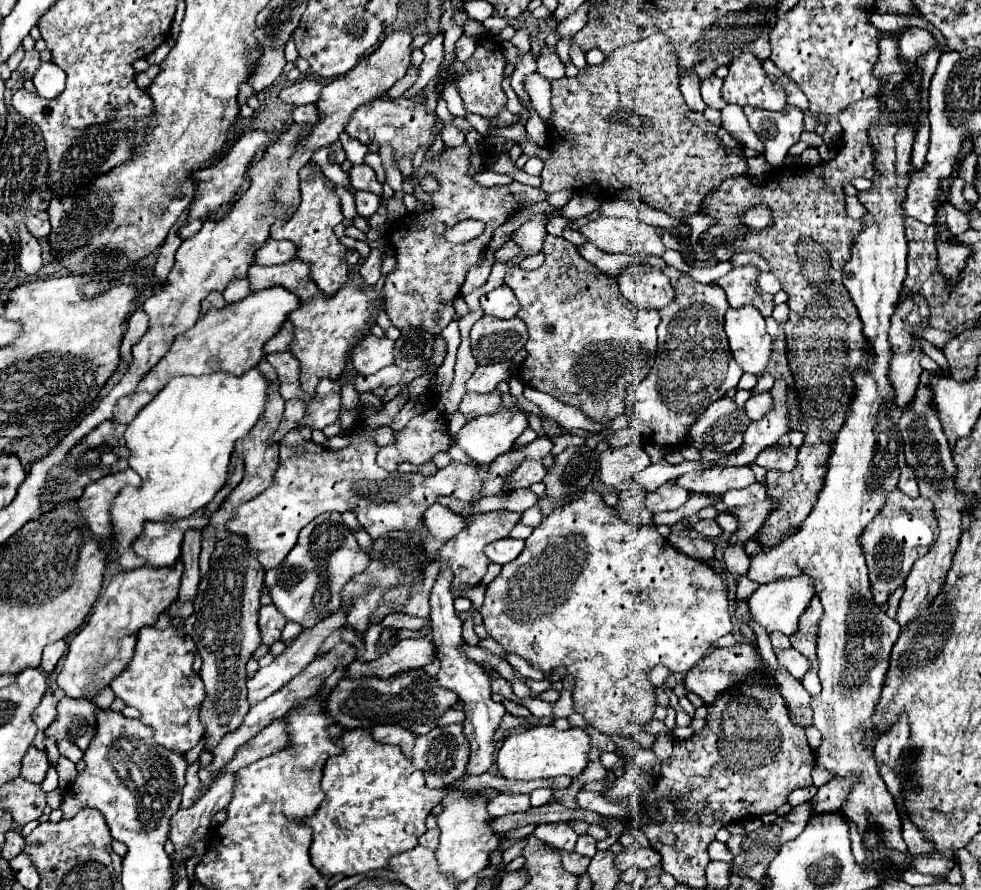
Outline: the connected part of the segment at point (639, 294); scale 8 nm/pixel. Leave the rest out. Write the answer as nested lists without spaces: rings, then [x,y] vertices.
[[[629,265],[619,277],[619,291],[635,305],[661,309],[675,299],[671,281],[651,265]]]

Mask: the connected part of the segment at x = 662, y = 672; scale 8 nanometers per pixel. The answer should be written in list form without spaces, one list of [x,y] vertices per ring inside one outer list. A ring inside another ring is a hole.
[[[657,665],[657,667],[653,667],[651,671],[647,671],[647,677],[649,677],[649,681],[651,681],[655,687],[661,687],[661,685],[665,683],[665,679],[669,677],[669,669]]]

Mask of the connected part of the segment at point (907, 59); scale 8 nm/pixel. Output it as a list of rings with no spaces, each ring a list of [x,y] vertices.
[[[909,27],[903,33],[897,33],[897,43],[899,43],[901,61],[905,65],[915,65],[921,55],[925,55],[931,47],[937,45],[935,37],[921,27]]]

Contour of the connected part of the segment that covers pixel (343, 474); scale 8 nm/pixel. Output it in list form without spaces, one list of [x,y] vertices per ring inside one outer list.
[[[357,419],[355,429],[351,433],[351,445],[339,451],[331,451],[323,445],[315,445],[313,441],[303,439],[299,427],[289,431],[279,441],[281,461],[273,475],[273,485],[255,499],[243,503],[237,509],[235,519],[227,523],[227,529],[231,533],[241,535],[247,541],[249,549],[253,551],[253,555],[265,571],[277,567],[297,543],[299,531],[311,519],[325,511],[353,511],[359,523],[365,529],[369,529],[369,535],[373,539],[379,539],[385,537],[389,531],[415,529],[421,523],[427,507],[433,505],[441,495],[453,495],[467,503],[477,501],[479,497],[497,495],[503,477],[509,471],[515,471],[525,457],[541,461],[553,449],[553,441],[547,435],[543,435],[529,443],[523,451],[509,451],[507,455],[497,457],[485,471],[461,461],[451,461],[447,467],[439,469],[435,475],[429,477],[413,473],[403,475],[403,479],[387,481],[389,477],[393,477],[393,473],[383,471],[375,463],[375,429],[377,427],[369,427],[363,419]]]

